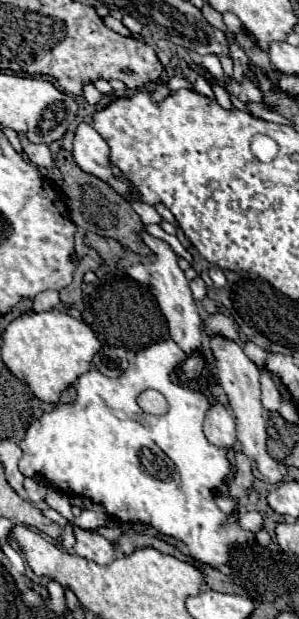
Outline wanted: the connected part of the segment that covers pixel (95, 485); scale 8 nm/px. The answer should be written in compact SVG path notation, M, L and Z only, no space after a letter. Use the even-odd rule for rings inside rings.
M167 339L167 341L159 341L159 343L151 345L151 347L147 347L147 349L143 349L143 351L139 351L139 353L135 353L135 355L131 357L131 361L129 361L129 367L125 369L125 375L119 375L117 379L109 379L107 375L101 375L97 369L93 369L93 371L81 375L79 381L77 381L77 399L75 399L75 403L57 405L53 411L43 413L43 417L37 419L37 421L33 421L31 427L27 429L27 435L25 435L23 443L21 443L21 445L23 445L23 457L21 457L21 461L19 461L19 469L21 469L21 473L23 473L25 477L33 477L35 473L45 475L47 481L49 481L55 489L59 489L59 491L63 491L63 493L67 493L67 495L83 495L83 497L89 497L93 503L101 503L101 505L107 509L107 515L113 517L113 519L123 521L123 523L145 523L145 525L153 527L153 529L159 531L159 533L171 535L171 537L183 541L183 543L189 547L189 553L191 553L195 559L199 559L201 563L207 563L207 565L211 565L211 567L217 567L217 565L227 565L231 545L235 545L235 543L253 543L253 541L255 541L255 535L253 535L251 531L239 529L239 527L235 525L235 521L231 519L231 515L225 515L225 513L213 503L211 497L207 497L205 503L203 503L201 491L185 491L185 487L181 487L181 475L177 475L177 467L173 467L173 461L171 461L165 453L161 453L161 449L157 447L157 443L153 443L153 427L149 427L149 423L169 423L169 415L189 415L189 411L197 411L197 419L205 419L205 411L209 409L209 399L207 399L207 395L205 395L203 391L199 391L199 389L195 389L195 387L191 387L191 385L179 381L179 377L175 375L175 369L177 369L185 359L187 359L185 351L181 351L181 347L177 347L177 343L173 343L171 339ZM145 389L161 389L161 393L163 393L165 399L169 401L169 413L165 413L165 419L153 419L153 415L147 415L147 413L141 411L141 407L137 405L137 397L139 397L139 393L145 391ZM125 463L137 463L137 473L133 471L133 469L135 469L133 465L131 465L131 467L129 467L129 465L125 467ZM121 467L125 467L125 469L121 471ZM121 479L123 479L125 483L123 483Z

